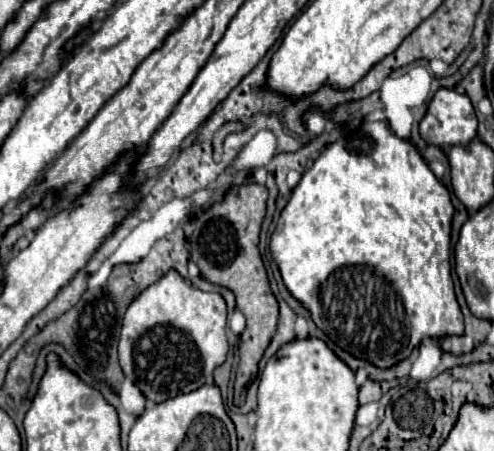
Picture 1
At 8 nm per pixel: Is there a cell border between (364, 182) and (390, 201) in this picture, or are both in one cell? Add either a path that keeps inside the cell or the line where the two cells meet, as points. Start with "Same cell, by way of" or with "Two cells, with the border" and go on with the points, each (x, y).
Same cell, by way of (378, 196)

